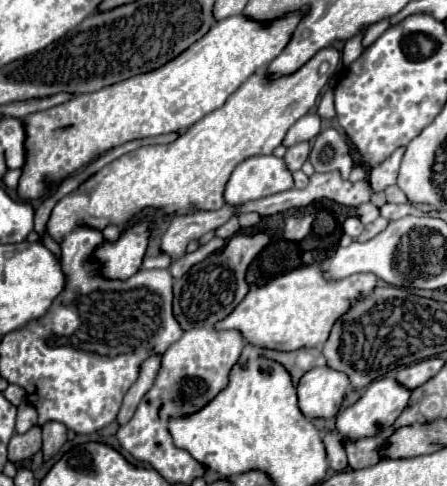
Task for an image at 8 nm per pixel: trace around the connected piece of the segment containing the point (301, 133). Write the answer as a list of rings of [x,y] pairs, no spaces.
[[[309,113],[309,115],[301,117],[301,119],[289,129],[289,133],[285,135],[283,145],[291,147],[291,145],[301,143],[301,141],[311,141],[311,139],[315,139],[319,133],[321,133],[321,117],[319,117],[317,113]]]

